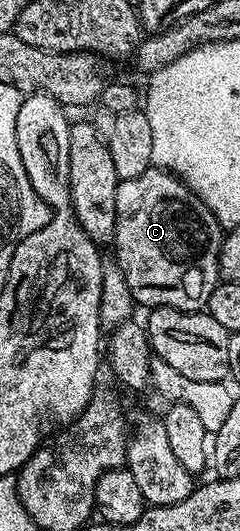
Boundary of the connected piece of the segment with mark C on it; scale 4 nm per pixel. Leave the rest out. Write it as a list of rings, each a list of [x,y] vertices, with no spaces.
[[[151,167],[148,171],[144,171],[144,175],[140,175],[136,179],[119,181],[118,190],[116,191],[116,231],[114,232],[112,250],[114,249],[115,255],[118,256],[115,257],[116,263],[124,271],[124,279],[128,279],[128,287],[132,290],[135,302],[139,306],[157,307],[159,305],[167,305],[173,309],[183,309],[186,313],[199,312],[205,306],[207,299],[212,295],[214,288],[220,284],[218,256],[220,255],[223,236],[223,227],[216,219],[213,211],[175,174],[167,173],[164,169]]]

